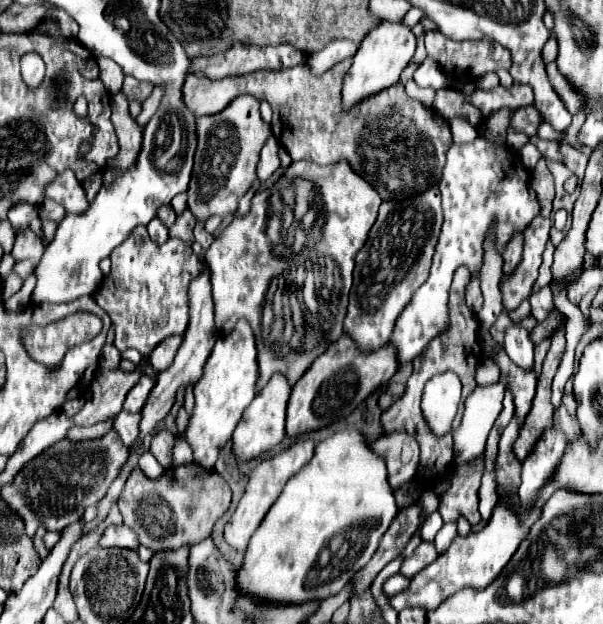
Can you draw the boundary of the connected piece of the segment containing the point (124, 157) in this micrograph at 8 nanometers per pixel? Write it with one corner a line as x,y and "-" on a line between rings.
123,93
113,95
111,107
113,107
111,121
119,137
119,153
115,157
115,167
103,171
103,185
111,183
115,175
121,175
123,171
127,171
127,167
135,165
135,157
139,155
139,147
143,143
143,127
139,127
139,123
135,123
135,119
131,117
129,103
123,97

